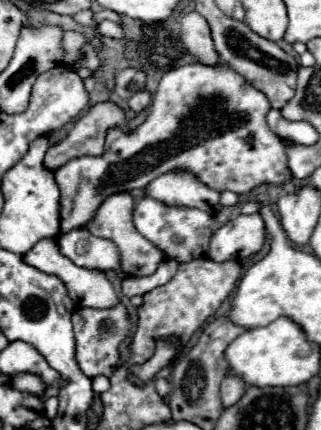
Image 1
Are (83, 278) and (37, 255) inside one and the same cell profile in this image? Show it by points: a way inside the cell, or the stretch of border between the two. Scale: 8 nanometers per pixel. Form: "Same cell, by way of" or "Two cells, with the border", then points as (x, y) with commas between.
Same cell, by way of (59, 268)

